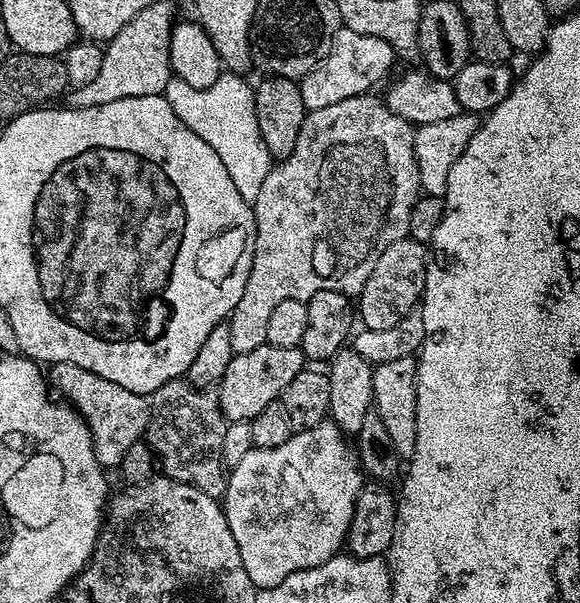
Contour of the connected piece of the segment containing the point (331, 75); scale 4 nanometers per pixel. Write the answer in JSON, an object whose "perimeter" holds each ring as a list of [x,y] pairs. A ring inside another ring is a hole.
{"perimeter":[[[340,26],[333,38],[333,46],[309,74],[298,81],[301,98],[309,110],[321,110],[321,106],[333,106],[336,102],[345,102],[345,98],[361,96],[372,91],[371,88],[391,67],[397,64],[393,46],[389,42],[381,42],[381,38],[373,38],[369,34],[357,34],[357,30],[349,30]]]}

